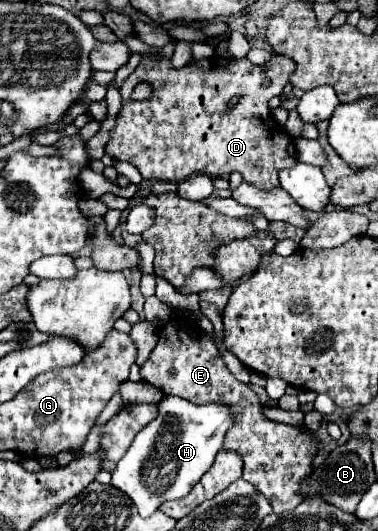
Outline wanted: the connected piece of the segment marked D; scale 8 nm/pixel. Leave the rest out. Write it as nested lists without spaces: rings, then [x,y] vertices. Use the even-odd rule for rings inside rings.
[[[274,54],[274,56],[264,64],[266,74],[264,74],[262,66],[252,64],[252,62],[246,60],[246,58],[238,58],[238,60],[232,58],[232,60],[228,60],[228,58],[212,56],[212,58],[206,58],[206,60],[198,60],[198,62],[194,60],[194,62],[190,62],[188,66],[182,66],[182,68],[174,68],[172,62],[170,62],[168,58],[150,58],[150,56],[142,56],[138,68],[136,68],[136,70],[122,82],[122,86],[120,86],[122,110],[118,112],[118,116],[116,116],[116,126],[114,126],[114,130],[110,132],[110,140],[108,140],[108,144],[106,144],[106,154],[112,156],[112,158],[116,158],[116,160],[124,160],[124,162],[134,164],[134,166],[140,170],[140,174],[142,174],[144,180],[182,182],[182,180],[190,178],[192,174],[200,174],[200,172],[210,174],[210,176],[224,176],[224,174],[230,174],[230,172],[238,170],[238,172],[244,176],[244,180],[250,180],[252,184],[258,184],[258,186],[262,186],[262,188],[278,186],[278,172],[280,172],[282,168],[294,166],[294,164],[298,162],[298,158],[296,158],[294,142],[288,138],[288,134],[284,132],[284,128],[272,118],[272,114],[270,114],[270,124],[268,124],[268,100],[270,100],[270,96],[280,96],[280,94],[282,94],[282,88],[284,88],[284,84],[288,82],[288,76],[294,72],[294,68],[296,68],[294,60],[290,60],[290,58],[286,58],[286,56],[278,56],[278,54]],[[264,76],[270,78],[270,86],[268,86],[268,88],[262,88]],[[138,82],[148,82],[148,84],[152,86],[152,96],[150,96],[148,100],[138,102],[138,100],[132,100],[132,98],[130,98],[130,94],[132,94],[132,90],[134,90],[134,86],[136,86]],[[234,96],[242,96],[242,98],[240,98],[240,102],[238,102],[236,106],[230,106],[230,100],[232,100]]]

